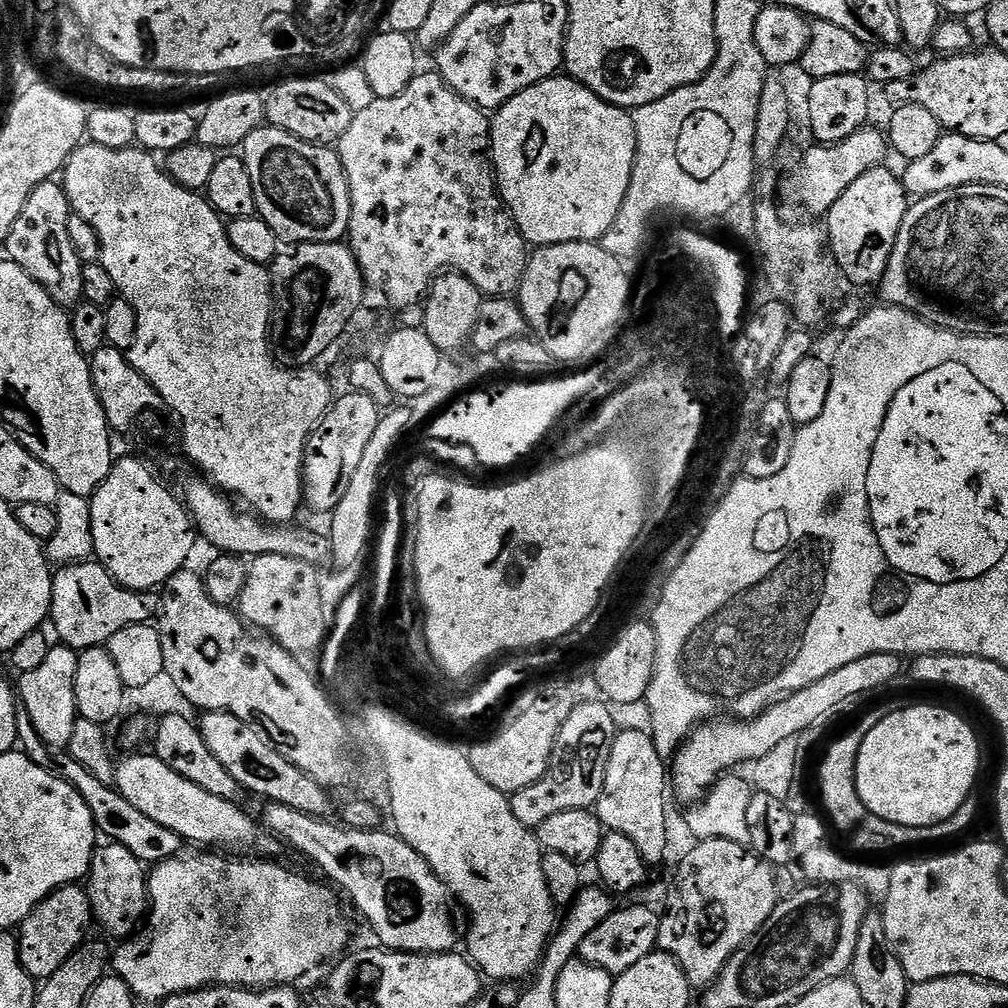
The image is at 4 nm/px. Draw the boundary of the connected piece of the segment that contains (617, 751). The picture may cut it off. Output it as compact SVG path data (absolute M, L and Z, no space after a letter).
M636 728L617 731L610 750L610 762L606 766L604 793L598 798L594 811L607 831L626 834L626 838L638 846L638 854L642 854L644 863L649 866L665 863L665 793L666 762L658 754L651 735Z

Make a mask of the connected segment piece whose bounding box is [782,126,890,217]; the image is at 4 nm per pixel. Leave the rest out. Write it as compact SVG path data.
M871 126L860 128L854 134L850 134L845 140L840 140L836 144L827 146L815 146L800 160L800 165L793 170L788 176L788 181L783 181L782 192L785 192L794 203L800 208L805 208L814 215L823 217L834 206L834 202L838 202L838 198L842 198L842 194L846 190L846 186L850 186L850 182L858 182L858 178L862 178L862 174L866 174L872 168L879 168L885 163L884 155L889 155L890 145L883 131L875 132Z

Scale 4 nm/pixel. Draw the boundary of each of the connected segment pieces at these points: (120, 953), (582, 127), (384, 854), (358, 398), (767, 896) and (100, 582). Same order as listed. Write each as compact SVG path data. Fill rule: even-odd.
M192 850L187 854L172 856L162 860L147 873L148 895L150 907L146 913L146 923L135 934L127 937L123 942L115 945L110 956L110 968L120 979L125 980L133 993L138 994L141 1001L157 1000L163 1002L170 996L177 996L183 992L196 992L199 988L213 986L231 986L233 988L274 988L277 986L292 986L303 978L307 972L312 972L323 960L335 961L345 951L348 944L348 924L340 913L340 904L336 901L337 893L327 883L319 884L292 868L283 868L268 858L236 858L240 860L227 860L227 855L217 854L212 850Z
M557 74L549 80L538 82L510 98L495 109L490 120L490 151L492 153L492 167L496 174L496 187L500 189L500 196L504 199L504 205L508 207L520 233L525 241L532 246L545 244L565 244L566 242L578 242L579 240L603 241L606 230L614 226L618 218L618 210L622 210L622 202L628 193L628 187L632 181L632 171L636 161L636 127L631 115L623 108L616 108L608 104L601 96L594 94L585 84L580 84L567 74Z
M271 802L265 803L263 805L265 808L258 812L258 819L267 831L271 832L278 840L290 843L294 847L298 848L308 859L313 860L326 875L329 876L327 879L331 881L333 885L341 893L345 892L346 895L352 899L352 904L361 912L362 915L368 919L368 924L370 927L376 931L376 936L381 945L385 948L391 948L393 952L451 952L457 947L456 945L456 928L452 925L452 908L448 905L448 900L450 901L450 893L448 887L441 882L438 878L438 874L434 874L434 870L426 862L426 858L422 858L422 854L418 854L418 850L414 850L410 845L404 841L401 836L393 834L391 831L386 832L387 830L377 830L377 831L368 831L366 829L354 829L347 828L344 824L340 822L335 822L331 819L322 817L322 816L311 816L310 814L302 814L302 810L294 810L290 806L285 804L274 804Z
M348 390L344 397L337 399L328 412L320 420L318 427L312 431L307 446L304 448L304 498L303 503L308 504L316 512L331 513L332 509L342 502L342 494L346 494L346 486L350 486L350 478L354 478L354 470L362 462L362 454L370 438L374 438L374 430L378 430L378 422L382 415L381 405L370 398L370 394Z
M701 839L694 850L675 865L676 877L660 916L658 948L669 952L679 962L693 990L708 989L718 979L729 958L763 928L766 918L770 918L778 903L776 876L772 871L773 865L751 847L722 839Z
M99 562L66 564L55 569L52 578L50 624L56 627L56 640L68 648L83 650L107 645L118 630L131 624L157 619L160 596L155 591L131 592L119 584Z

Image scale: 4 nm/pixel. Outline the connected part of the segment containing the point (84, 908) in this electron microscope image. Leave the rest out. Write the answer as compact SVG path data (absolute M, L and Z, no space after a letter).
M79 883L67 884L49 894L18 926L18 954L32 979L43 982L51 978L54 970L85 943L88 923L91 925L93 920L90 898Z

